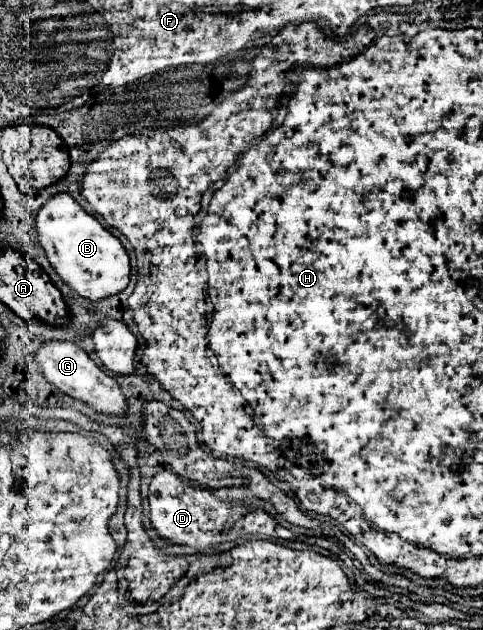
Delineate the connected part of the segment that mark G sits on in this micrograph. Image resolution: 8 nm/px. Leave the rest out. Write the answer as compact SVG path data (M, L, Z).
M48 341L40 347L38 353L34 353L34 363L40 367L44 377L56 385L62 393L84 401L90 405L94 411L104 413L108 417L126 417L128 409L128 397L120 391L120 385L116 383L114 377L106 375L90 357L88 353L78 347L72 341Z

